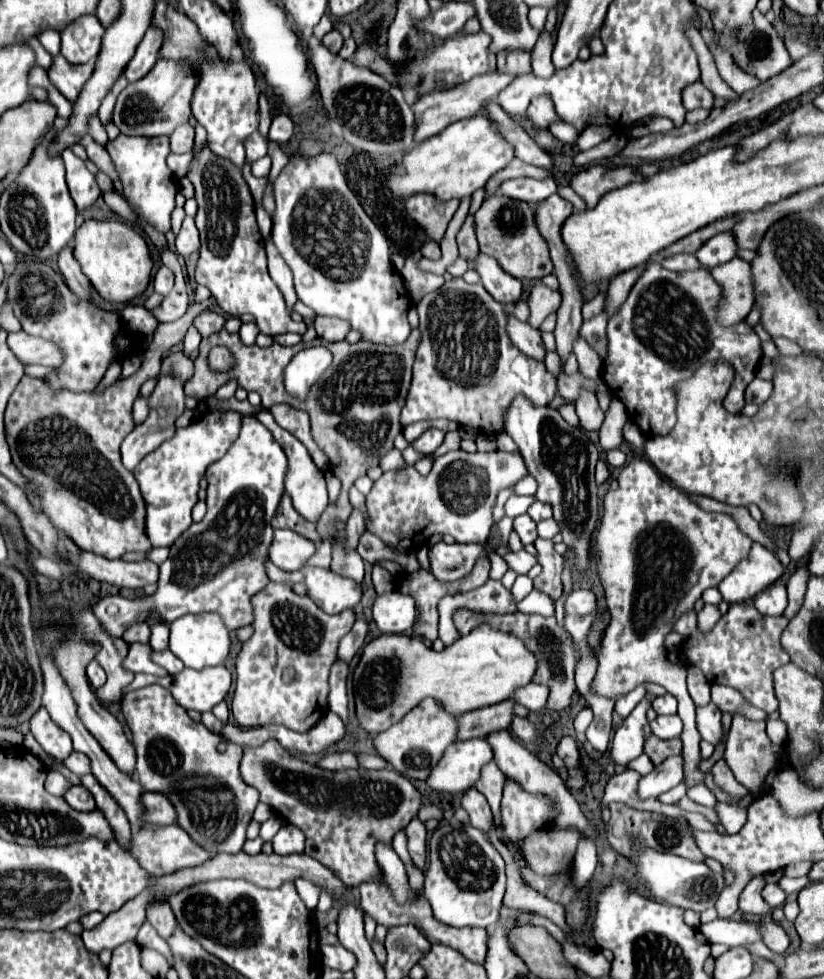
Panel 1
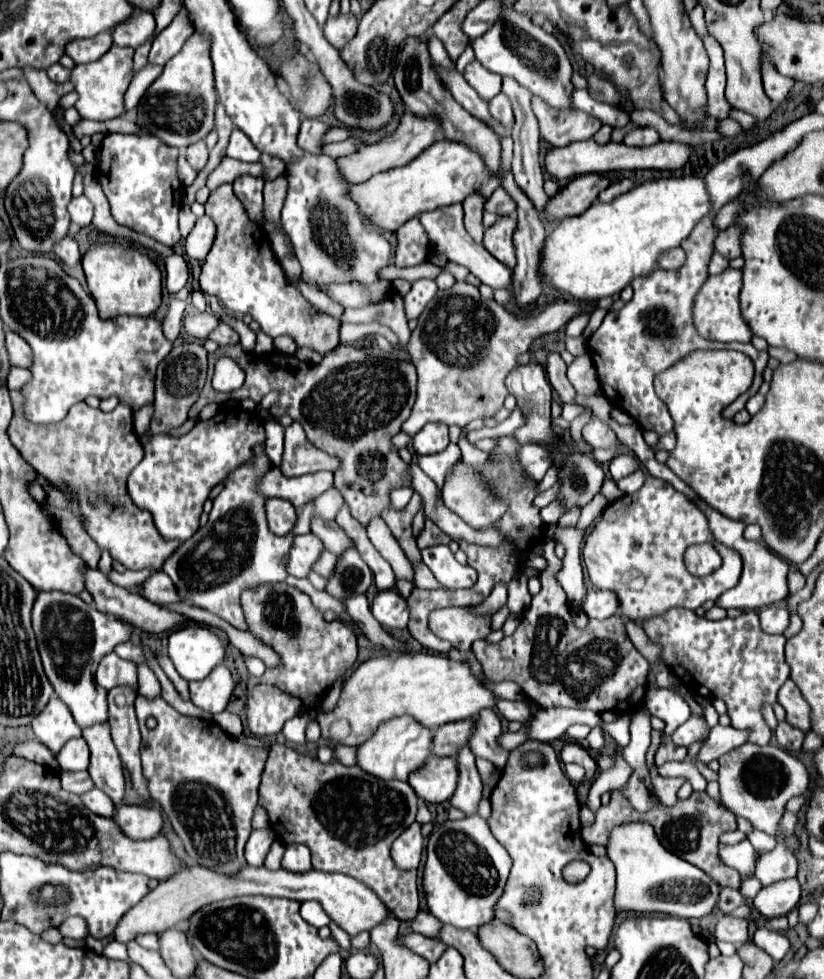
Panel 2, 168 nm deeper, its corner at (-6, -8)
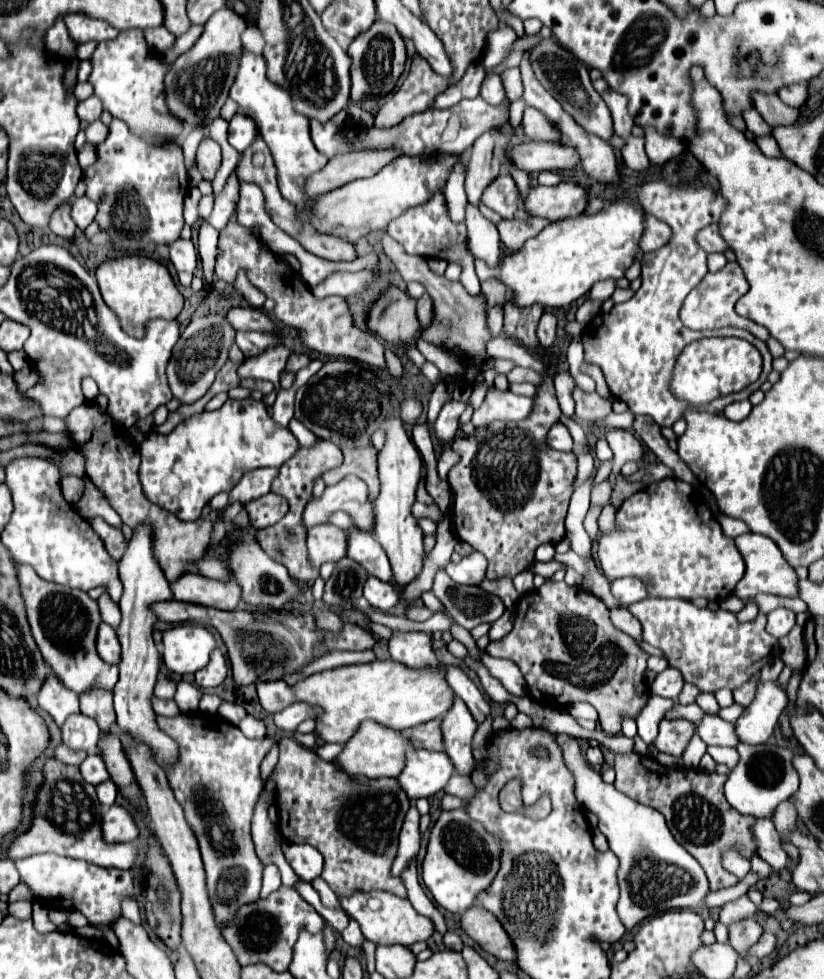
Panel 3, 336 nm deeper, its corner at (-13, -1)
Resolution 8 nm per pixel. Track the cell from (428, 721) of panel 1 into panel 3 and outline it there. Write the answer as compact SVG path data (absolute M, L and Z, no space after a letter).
M364 721L360 729L354 733L354 737L346 743L344 751L336 757L336 763L342 767L348 775L366 775L366 777L398 777L398 773L404 769L404 757L406 751L412 749L412 741L404 737L402 731L384 727L376 721Z

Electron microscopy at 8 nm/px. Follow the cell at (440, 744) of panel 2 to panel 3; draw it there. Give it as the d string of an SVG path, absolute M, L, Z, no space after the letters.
M432 719L424 725L412 727L404 731L418 749L430 749L430 751L444 751L444 737L440 735L440 719Z

